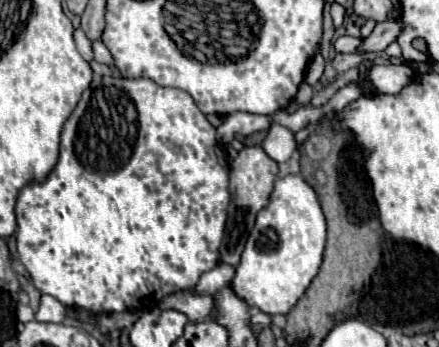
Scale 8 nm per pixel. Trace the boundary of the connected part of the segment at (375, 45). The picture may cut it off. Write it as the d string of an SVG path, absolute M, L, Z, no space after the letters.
M383 21L383 23L377 23L375 29L373 29L373 33L369 37L361 39L361 45L359 45L357 53L385 51L385 47L397 39L399 31L401 31L399 21Z

